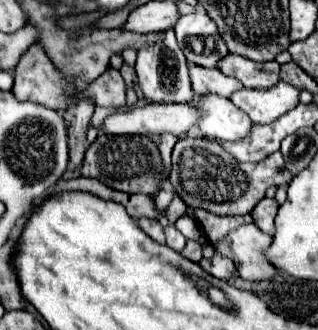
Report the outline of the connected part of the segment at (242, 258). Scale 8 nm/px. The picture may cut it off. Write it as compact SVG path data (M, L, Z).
M242 224L228 235L234 250L234 264L244 280L266 280L276 274L276 270L266 262L264 250L272 242L272 236L260 232L256 224Z

